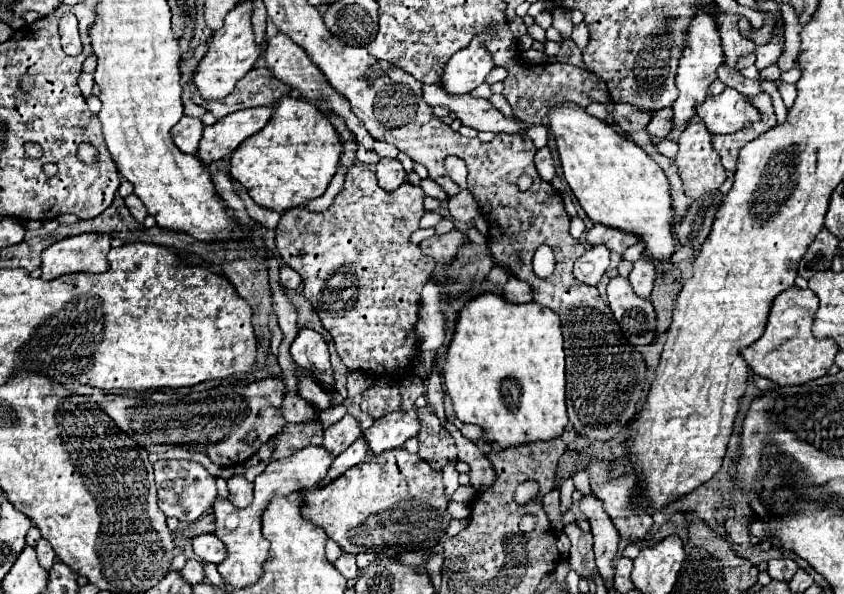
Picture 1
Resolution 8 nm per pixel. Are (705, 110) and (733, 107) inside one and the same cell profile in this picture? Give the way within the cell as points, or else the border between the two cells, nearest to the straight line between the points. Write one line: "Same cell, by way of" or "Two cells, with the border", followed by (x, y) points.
Same cell, by way of (719, 106)

